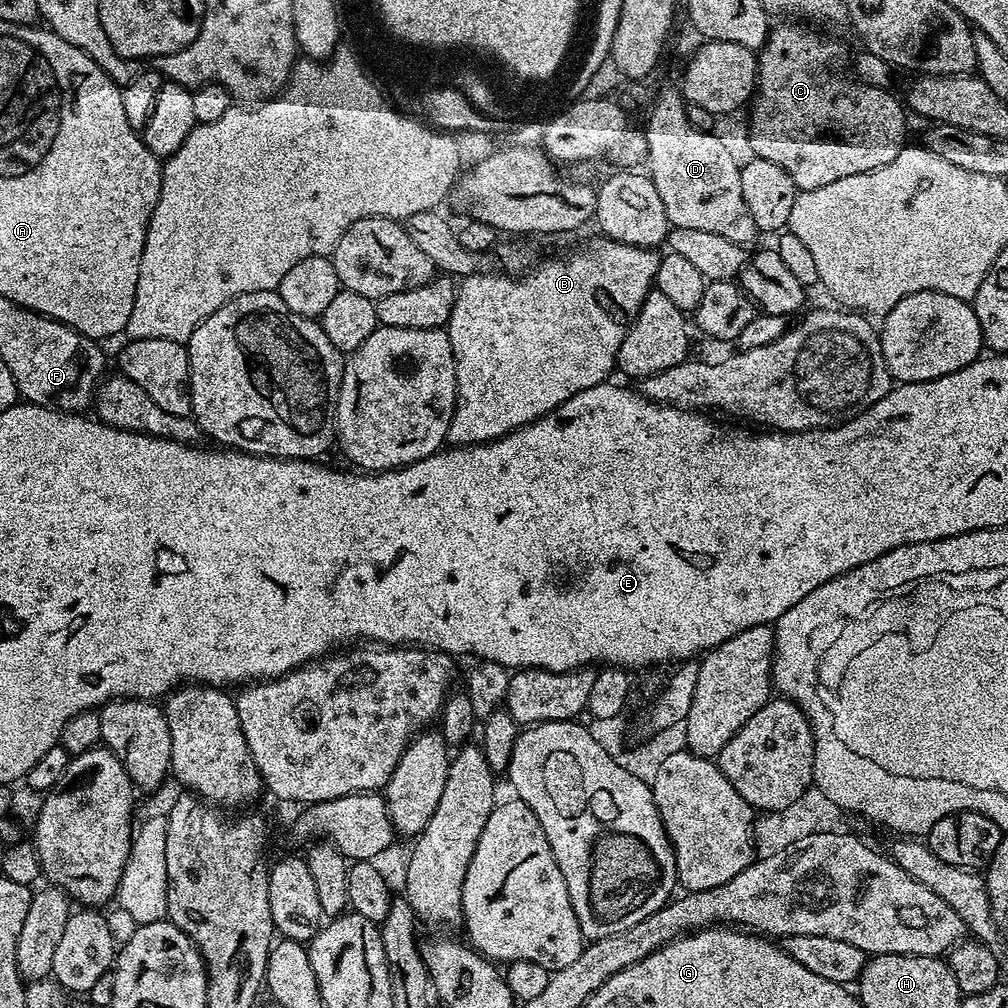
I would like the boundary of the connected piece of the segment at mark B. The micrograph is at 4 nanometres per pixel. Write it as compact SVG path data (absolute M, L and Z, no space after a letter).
M599 239L590 241L588 248L582 249L581 252L570 253L568 260L544 260L540 265L537 263L535 267L521 275L507 275L501 274L499 271L496 273L483 270L472 276L465 276L459 281L454 310L446 325L456 363L456 405L454 406L452 421L448 427L447 443L449 445L485 444L491 440L502 438L516 428L525 428L526 425L532 424L538 418L546 415L547 412L553 412L555 408L562 406L562 402L574 398L574 394L578 394L582 390L590 390L590 386L603 384L611 377L608 375L614 372L616 368L618 346L622 346L622 338L626 338L628 325L636 319L637 310L642 306L648 293L653 291L661 253L650 248L623 244L617 240Z

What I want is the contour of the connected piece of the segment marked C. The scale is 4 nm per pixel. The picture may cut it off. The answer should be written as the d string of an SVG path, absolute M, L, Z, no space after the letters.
M780 22L780 24L769 31L763 48L758 52L758 63L756 65L756 89L754 99L751 101L752 117L748 120L748 144L752 147L751 155L757 160L774 162L774 166L782 166L786 174L794 182L794 186L800 192L809 192L818 186L830 186L830 182L838 182L838 178L850 178L850 174L866 174L870 170L878 170L878 166L886 166L886 162L894 162L898 154L906 146L904 135L908 132L908 120L904 117L906 108L891 96L888 88L875 88L869 84L861 84L855 79L847 80L844 76L835 76L828 67L832 64L832 59L836 56L836 44L832 40L827 40L824 36L819 36L816 32L811 32L811 27L800 22Z

